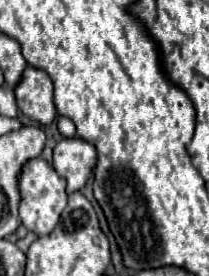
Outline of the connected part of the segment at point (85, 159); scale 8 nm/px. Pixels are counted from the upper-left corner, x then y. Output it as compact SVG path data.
M64 138L54 148L54 170L66 180L66 192L78 192L96 166L96 150L80 138Z

